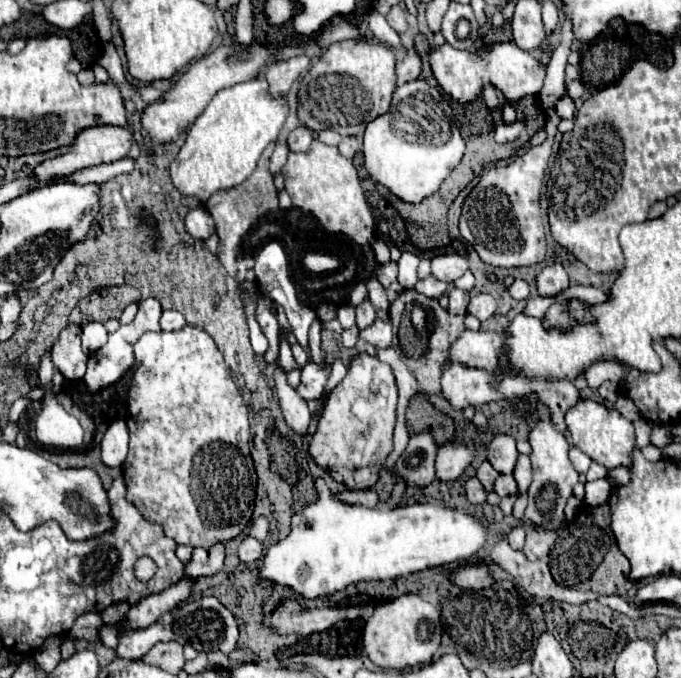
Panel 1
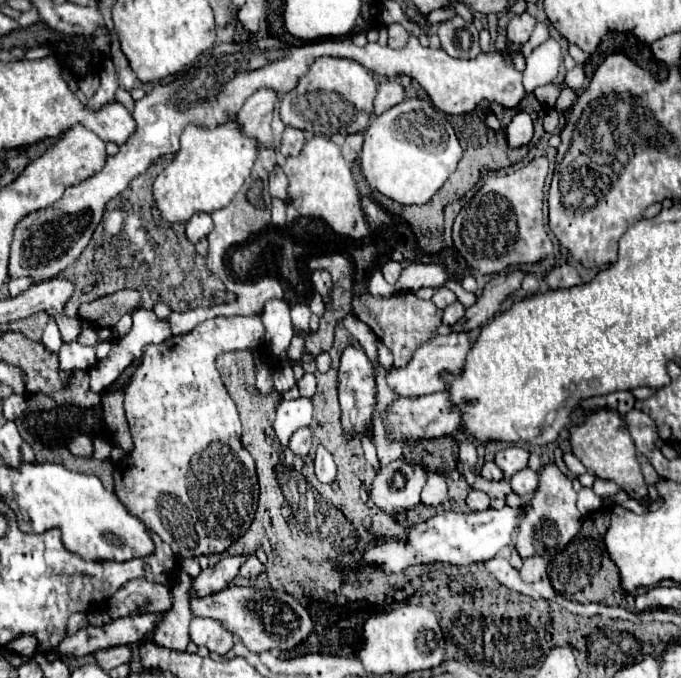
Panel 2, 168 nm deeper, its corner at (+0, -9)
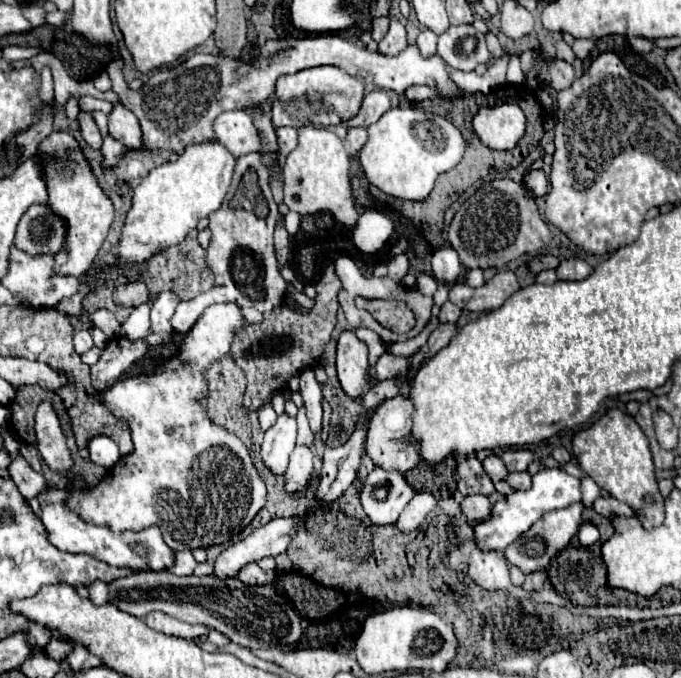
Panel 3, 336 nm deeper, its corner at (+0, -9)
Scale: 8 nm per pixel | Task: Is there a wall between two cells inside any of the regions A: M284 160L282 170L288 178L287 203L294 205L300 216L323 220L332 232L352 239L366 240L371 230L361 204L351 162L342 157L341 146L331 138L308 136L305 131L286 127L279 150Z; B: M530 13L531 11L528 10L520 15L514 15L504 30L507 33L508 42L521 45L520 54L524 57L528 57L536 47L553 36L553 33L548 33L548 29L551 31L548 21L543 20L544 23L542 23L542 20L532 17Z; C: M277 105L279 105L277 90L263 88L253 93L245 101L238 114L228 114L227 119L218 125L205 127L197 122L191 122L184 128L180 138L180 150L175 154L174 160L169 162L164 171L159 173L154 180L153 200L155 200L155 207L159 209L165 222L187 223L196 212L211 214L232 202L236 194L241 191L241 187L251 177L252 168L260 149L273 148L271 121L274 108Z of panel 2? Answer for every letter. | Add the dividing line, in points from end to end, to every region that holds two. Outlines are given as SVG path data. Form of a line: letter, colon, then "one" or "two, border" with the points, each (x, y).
A: two, border (308, 136), (298, 154), (287, 156), (284, 159)
B: two, border (539, 20), (535, 23), (529, 38), (521, 45)
C: two, border (237, 114), (236, 117), (241, 125), (241, 129), (249, 136), (252, 136), (260, 148)

